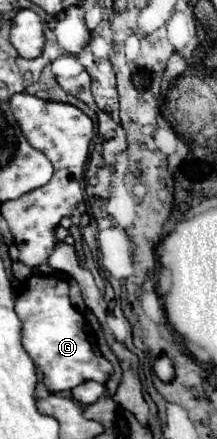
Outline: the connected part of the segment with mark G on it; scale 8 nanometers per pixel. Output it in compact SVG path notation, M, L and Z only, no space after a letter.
M32 275L16 299L16 315L22 321L22 343L34 365L44 373L44 385L50 393L70 391L84 381L106 383L112 375L110 361L100 353L90 327L68 297L68 283L60 277Z

